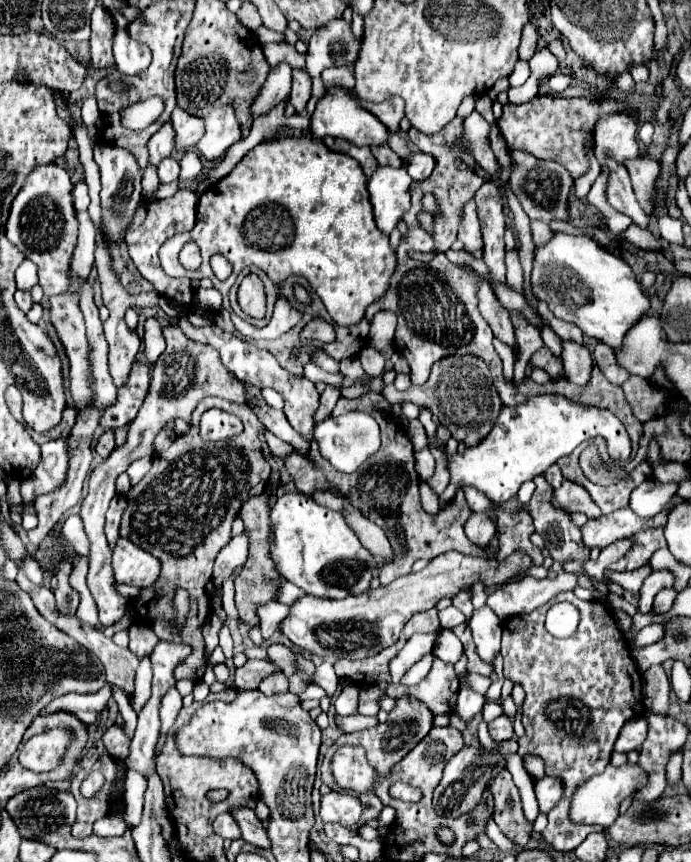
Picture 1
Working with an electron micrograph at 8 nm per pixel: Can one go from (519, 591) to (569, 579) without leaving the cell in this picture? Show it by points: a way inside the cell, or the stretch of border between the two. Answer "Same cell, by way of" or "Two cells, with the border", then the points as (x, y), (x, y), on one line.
Same cell, by way of (544, 584)

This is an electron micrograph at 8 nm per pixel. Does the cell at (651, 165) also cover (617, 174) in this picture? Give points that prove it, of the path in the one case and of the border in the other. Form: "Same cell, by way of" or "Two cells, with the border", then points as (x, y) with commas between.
Two cells, with the border (624, 165), (628, 169), (629, 177), (632, 183), (632, 188), (634, 189), (636, 200), (638, 200), (640, 206), (644, 209), (644, 212), (653, 221)

